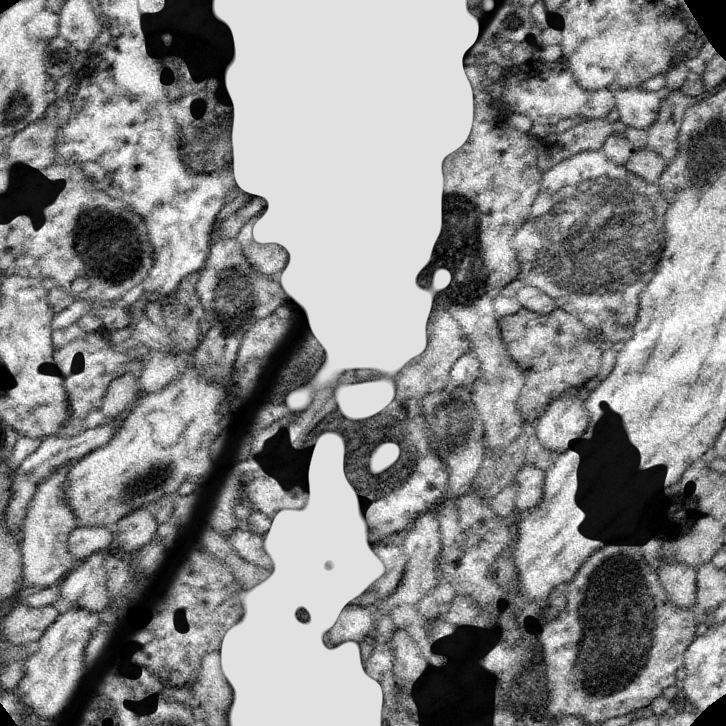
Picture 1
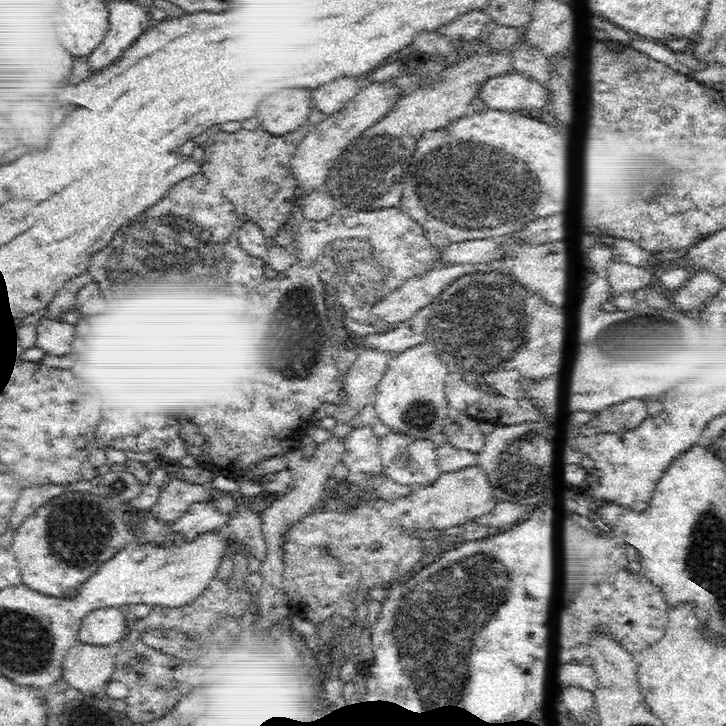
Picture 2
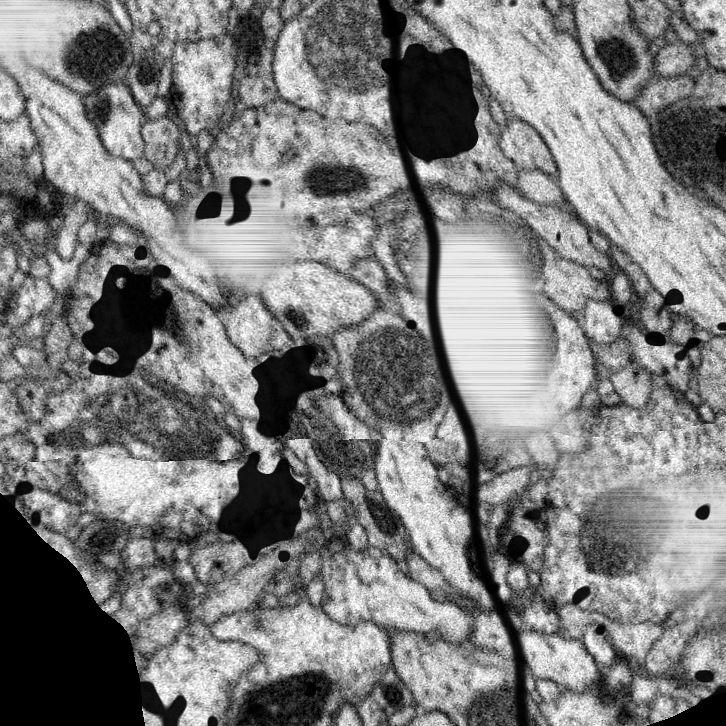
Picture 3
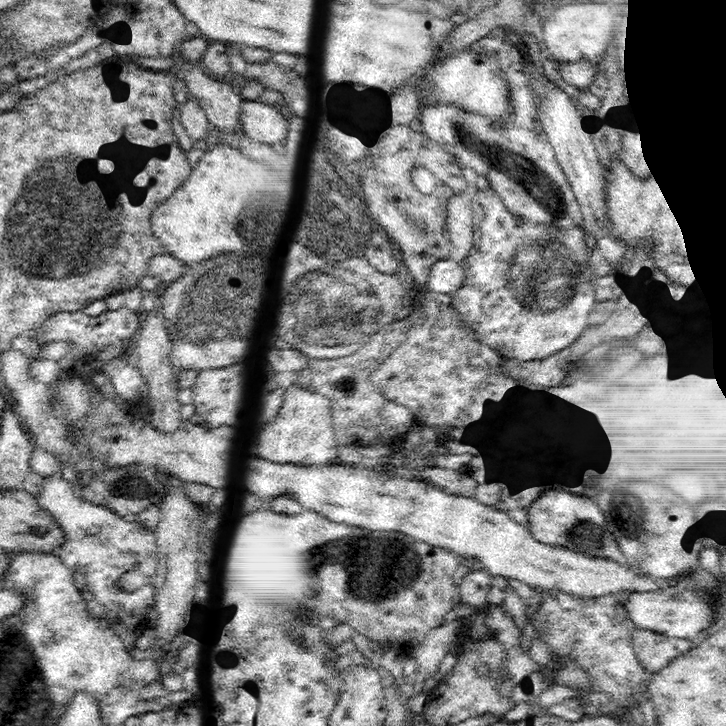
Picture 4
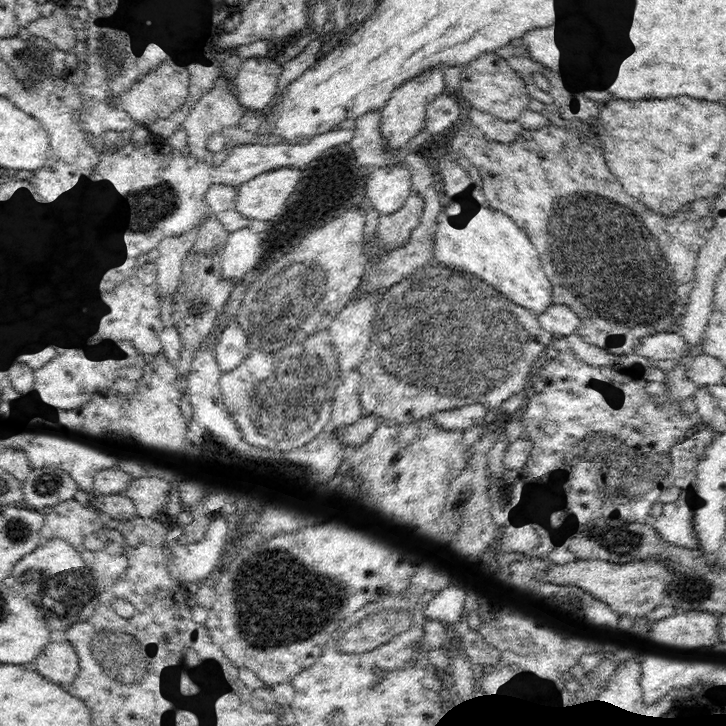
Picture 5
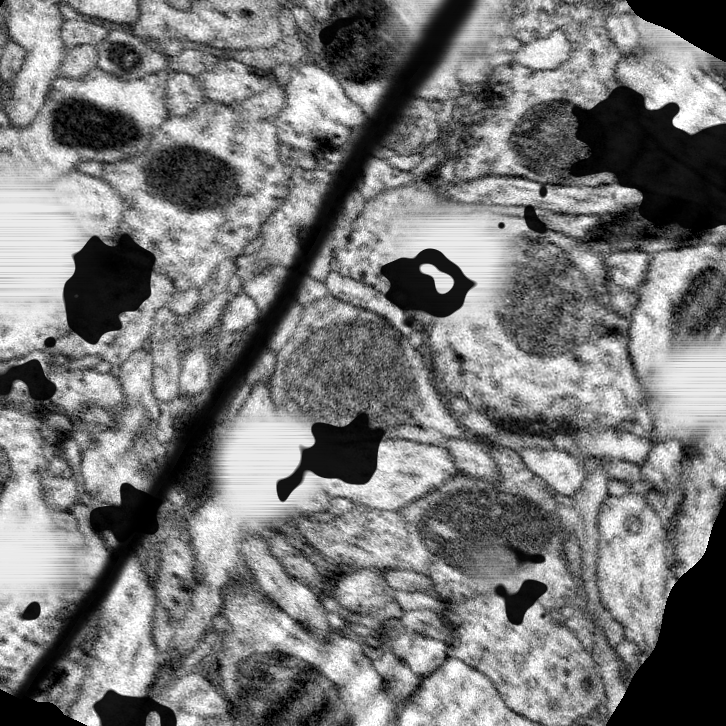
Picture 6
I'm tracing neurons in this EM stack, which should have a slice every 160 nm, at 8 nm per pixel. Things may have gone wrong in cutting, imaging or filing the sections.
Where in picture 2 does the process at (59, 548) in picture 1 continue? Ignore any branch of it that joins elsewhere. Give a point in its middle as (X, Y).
(629, 464)

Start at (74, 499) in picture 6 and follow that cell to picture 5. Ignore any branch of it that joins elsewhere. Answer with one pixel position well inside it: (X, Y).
(160, 94)

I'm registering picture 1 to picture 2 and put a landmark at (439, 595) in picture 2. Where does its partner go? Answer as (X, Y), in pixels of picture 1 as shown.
(226, 130)

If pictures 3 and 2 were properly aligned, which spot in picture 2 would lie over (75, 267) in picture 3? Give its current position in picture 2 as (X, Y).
(286, 610)

